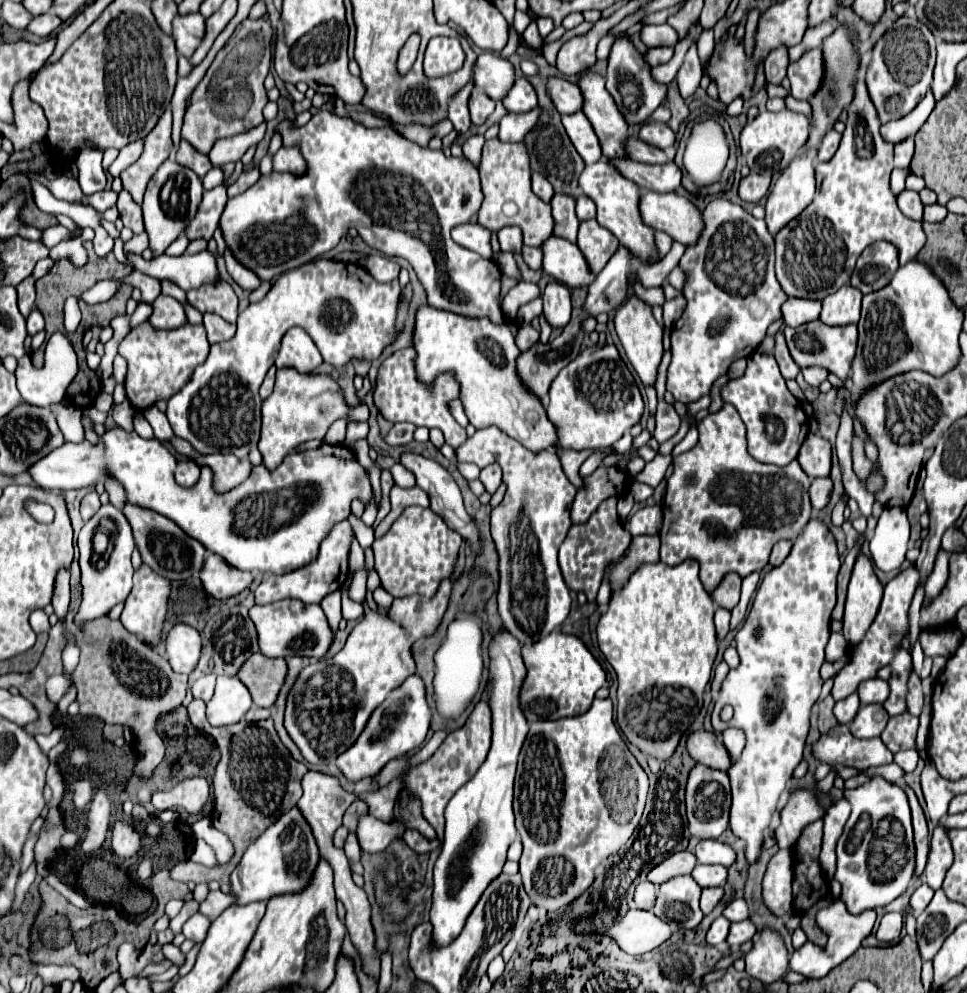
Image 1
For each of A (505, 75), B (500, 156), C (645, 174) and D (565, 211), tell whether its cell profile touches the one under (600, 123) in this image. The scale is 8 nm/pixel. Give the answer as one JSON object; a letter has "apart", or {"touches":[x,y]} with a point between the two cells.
{"A":"apart","B":"apart","C":{"touches":[615,157]},"D":"apart"}

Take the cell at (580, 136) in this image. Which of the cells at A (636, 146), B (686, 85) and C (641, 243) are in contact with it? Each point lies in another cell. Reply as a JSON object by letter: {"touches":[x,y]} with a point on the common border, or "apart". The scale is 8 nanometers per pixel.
{"A":"apart","B":"apart","C":{"touches":[594,162]}}

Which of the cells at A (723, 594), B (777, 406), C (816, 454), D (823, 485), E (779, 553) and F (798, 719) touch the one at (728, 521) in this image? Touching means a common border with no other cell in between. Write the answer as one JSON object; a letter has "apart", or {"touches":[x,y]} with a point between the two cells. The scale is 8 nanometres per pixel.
{"A":{"touches":[723,579]},"B":{"touches":[746,441]},"C":{"touches":[803,469]},"D":{"touches":[809,498]},"E":{"touches":[774,544]},"F":{"touches":[804,528]}}

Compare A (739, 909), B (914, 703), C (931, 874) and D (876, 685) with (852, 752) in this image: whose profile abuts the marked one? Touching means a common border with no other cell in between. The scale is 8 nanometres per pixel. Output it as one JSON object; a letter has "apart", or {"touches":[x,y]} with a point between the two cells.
{"A":"apart","B":"apart","C":"apart","D":"apart"}

